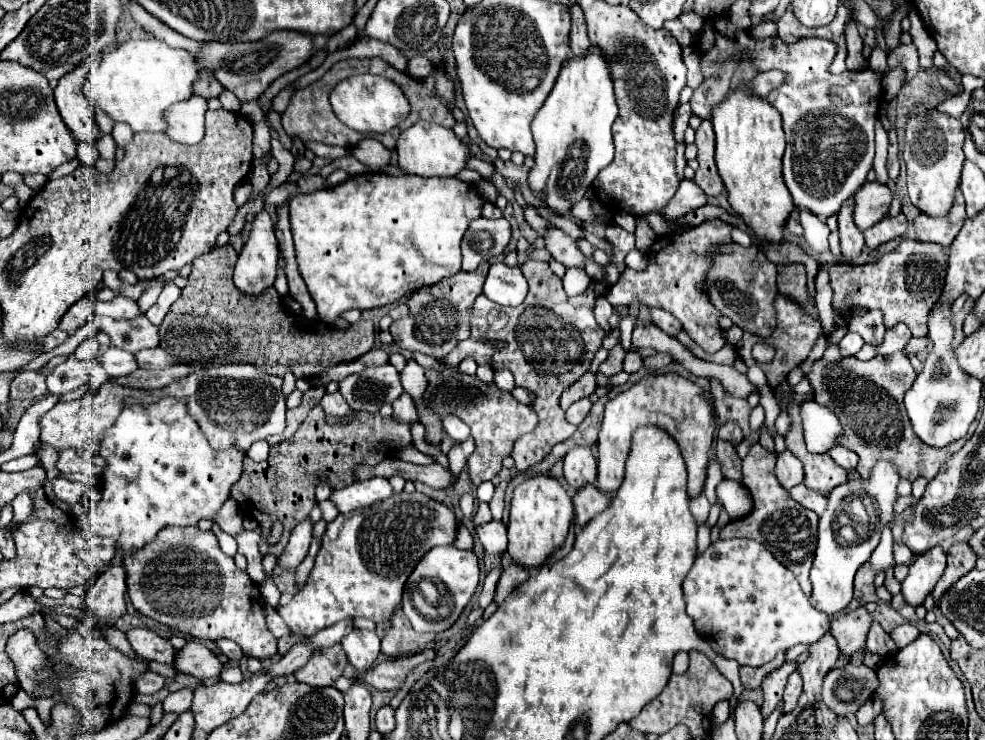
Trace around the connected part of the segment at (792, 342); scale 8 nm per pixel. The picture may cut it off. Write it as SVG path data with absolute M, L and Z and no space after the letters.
M779 294L777 300L775 300L775 308L777 308L777 330L775 330L773 336L769 336L769 338L757 338L757 336L745 332L743 338L741 338L741 342L735 346L737 354L743 358L743 362L745 362L747 366L753 364L751 348L753 348L757 342L763 342L763 344L775 348L775 358L773 358L773 362L765 364L765 374L767 374L767 382L769 382L771 388L775 388L777 384L781 384L781 380L785 380L785 376L787 376L797 364L801 364L801 362L807 358L809 350L813 348L813 344L815 344L815 340L817 340L817 336L819 336L819 332L821 332L819 320L813 320L813 318L805 312L805 308L801 308L801 304L797 304L795 300L789 300L787 296L781 296L781 294Z

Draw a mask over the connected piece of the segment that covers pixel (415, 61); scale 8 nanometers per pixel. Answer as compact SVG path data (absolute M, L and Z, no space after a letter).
M411 56L407 60L407 72L409 76L413 78L423 78L423 76L429 76L433 70L431 62L425 58L425 56Z

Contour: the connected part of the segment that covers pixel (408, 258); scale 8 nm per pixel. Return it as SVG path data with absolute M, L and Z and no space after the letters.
M367 172L367 174L359 174L355 178L349 178L333 188L323 188L311 194L299 194L295 196L289 206L291 206L291 230L293 230L293 240L295 240L295 254L297 254L297 264L299 264L299 272L309 288L309 294L313 298L313 302L317 304L317 314L325 324L333 324L343 312L357 308L357 310L371 310L371 308L379 308L385 304L393 304L397 300L401 300L403 296L415 292L417 288L425 286L425 284L435 284L443 278L449 278L453 274L457 274L461 270L461 238L465 234L465 230L469 228L469 222L475 220L477 216L481 216L481 206L483 206L483 198L477 194L475 186L461 182L457 178L421 178L421 176L387 176L387 174L379 174L379 172Z

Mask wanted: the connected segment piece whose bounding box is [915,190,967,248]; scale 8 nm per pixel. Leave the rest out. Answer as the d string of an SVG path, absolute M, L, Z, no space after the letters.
M957 190L953 208L949 210L947 218L931 218L925 214L919 214L915 218L917 240L919 242L935 242L935 244L941 244L943 248L949 248L949 244L959 234L965 218L967 218L967 214L965 214L963 194L961 194L961 190Z

